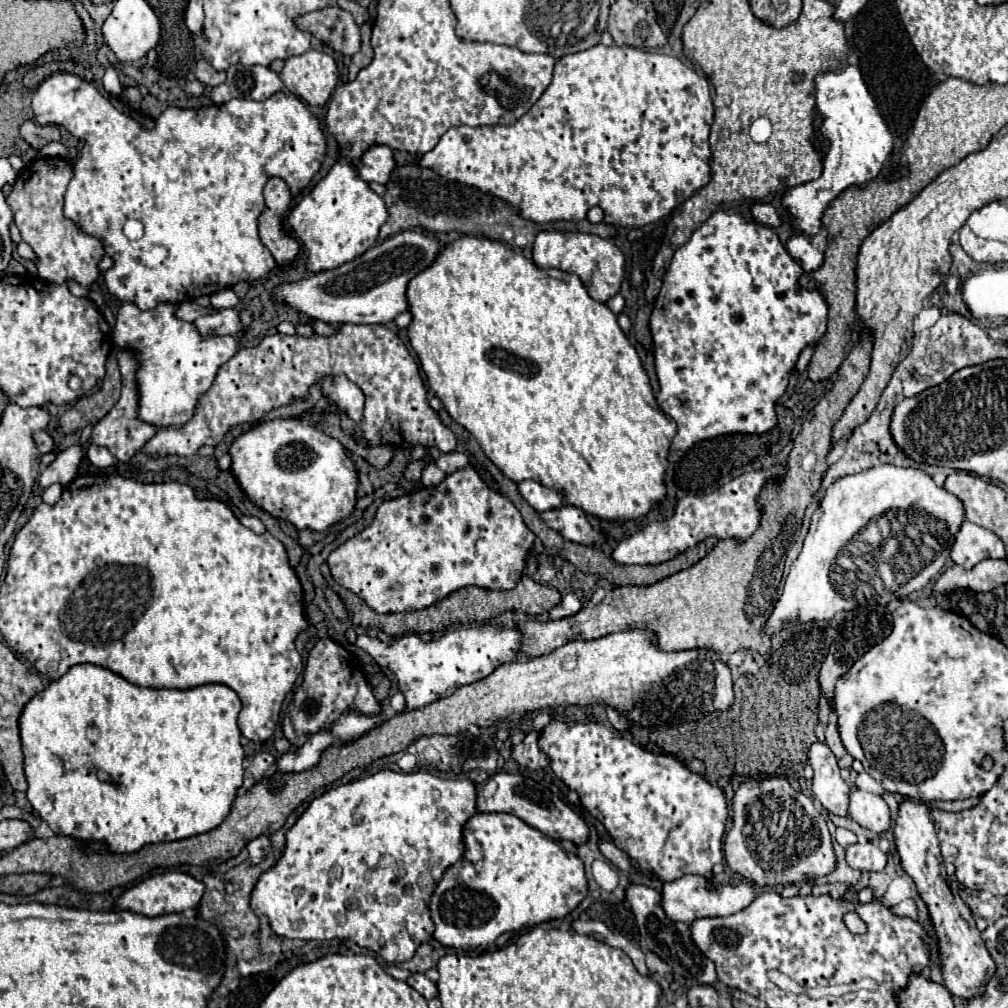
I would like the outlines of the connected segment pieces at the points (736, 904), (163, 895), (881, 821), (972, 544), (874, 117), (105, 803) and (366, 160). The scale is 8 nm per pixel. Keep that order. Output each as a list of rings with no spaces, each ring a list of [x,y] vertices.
[[[684,875],[676,881],[664,883],[662,887],[662,907],[668,913],[672,921],[684,921],[692,923],[694,919],[700,917],[724,917],[742,911],[748,907],[754,899],[754,889],[748,883],[738,883],[738,885],[714,885],[710,887],[704,877],[698,875]]]
[[[168,871],[168,873],[160,873],[154,877],[148,877],[144,881],[140,881],[138,885],[126,889],[116,901],[114,901],[114,909],[128,909],[146,917],[156,917],[156,915],[164,915],[164,913],[182,913],[184,909],[192,909],[200,903],[204,893],[204,883],[196,881],[194,877],[180,873],[180,871]]]
[[[852,791],[850,795],[850,817],[870,829],[872,833],[884,833],[890,829],[892,819],[890,819],[890,809],[886,805],[886,801],[880,795],[874,793],[866,793],[866,791]]]
[[[962,521],[960,531],[956,533],[954,545],[950,549],[950,557],[964,569],[972,569],[986,557],[1004,559],[1006,553],[1004,553],[1004,543],[998,539],[996,533],[982,529],[976,523]]]
[[[848,65],[840,73],[826,71],[816,77],[816,111],[824,117],[822,133],[830,139],[828,155],[824,157],[824,171],[818,179],[786,189],[782,195],[782,205],[792,217],[792,229],[808,237],[822,231],[820,219],[832,199],[836,199],[846,187],[864,185],[878,175],[894,145],[892,135],[856,65]]]
[[[92,663],[74,665],[60,679],[52,681],[42,693],[32,697],[20,713],[18,727],[20,727],[20,741],[24,751],[28,801],[32,803],[34,811],[42,817],[42,821],[50,825],[54,833],[78,837],[82,841],[106,841],[108,851],[114,851],[114,853],[132,853],[148,843],[176,841],[176,839],[208,833],[228,817],[236,791],[242,787],[242,773],[245,771],[242,761],[244,761],[245,752],[240,745],[240,729],[236,723],[238,713],[240,713],[238,693],[222,683],[206,683],[190,689],[152,689],[152,687],[138,687],[126,681],[124,677],[120,677],[118,673],[100,665],[92,665]]]
[[[374,145],[362,155],[362,179],[364,181],[374,181],[374,183],[388,183],[390,173],[396,167],[394,163],[394,153],[386,145]]]

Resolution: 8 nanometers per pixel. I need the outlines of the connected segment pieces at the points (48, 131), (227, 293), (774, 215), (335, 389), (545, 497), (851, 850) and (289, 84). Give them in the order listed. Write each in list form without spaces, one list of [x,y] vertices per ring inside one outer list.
[[[24,121],[20,129],[22,139],[32,147],[32,149],[42,149],[50,141],[60,141],[60,131],[56,125],[38,125],[36,121]]]
[[[224,289],[214,295],[214,307],[236,307],[236,303],[238,303],[238,297],[232,289]]]
[[[756,203],[751,207],[754,221],[769,227],[778,227],[782,224],[782,217],[771,204]]]
[[[330,375],[330,377],[322,379],[322,389],[334,401],[334,405],[340,411],[350,415],[352,421],[360,421],[362,419],[364,393],[360,391],[360,387],[356,387],[344,375]]]
[[[520,481],[518,483],[518,491],[520,495],[538,511],[548,511],[548,509],[554,509],[554,507],[560,507],[564,505],[562,501],[562,495],[550,487],[544,487],[540,485],[538,481]]]
[[[854,843],[846,849],[846,861],[854,869],[862,871],[882,871],[886,867],[886,853],[882,853],[874,843]]]
[[[306,51],[286,59],[280,73],[286,89],[312,107],[324,107],[338,83],[336,61],[322,51]]]

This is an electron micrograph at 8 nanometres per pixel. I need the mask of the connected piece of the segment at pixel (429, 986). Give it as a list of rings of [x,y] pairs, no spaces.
[[[412,973],[406,981],[410,987],[414,987],[426,1001],[434,999],[438,995],[438,989],[436,989],[436,983],[432,983],[424,973]]]

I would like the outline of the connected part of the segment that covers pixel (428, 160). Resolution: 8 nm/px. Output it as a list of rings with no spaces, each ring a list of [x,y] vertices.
[[[602,43],[594,45],[592,49],[566,55],[556,61],[554,67],[554,79],[548,85],[548,89],[542,93],[542,97],[530,107],[530,111],[520,117],[514,125],[494,125],[494,127],[452,127],[448,129],[438,145],[424,155],[424,167],[440,173],[446,179],[454,179],[458,183],[476,187],[484,193],[490,193],[494,197],[506,199],[510,205],[520,209],[520,215],[524,219],[546,223],[546,221],[582,221],[590,207],[600,205],[604,211],[604,221],[616,227],[642,227],[648,223],[654,223],[662,217],[668,217],[680,203],[690,199],[698,189],[702,189],[710,181],[710,125],[714,118],[714,105],[710,97],[710,87],[706,77],[698,75],[694,69],[686,67],[680,59],[660,53],[648,53],[644,49],[636,47],[618,47],[610,45],[604,47]]]

